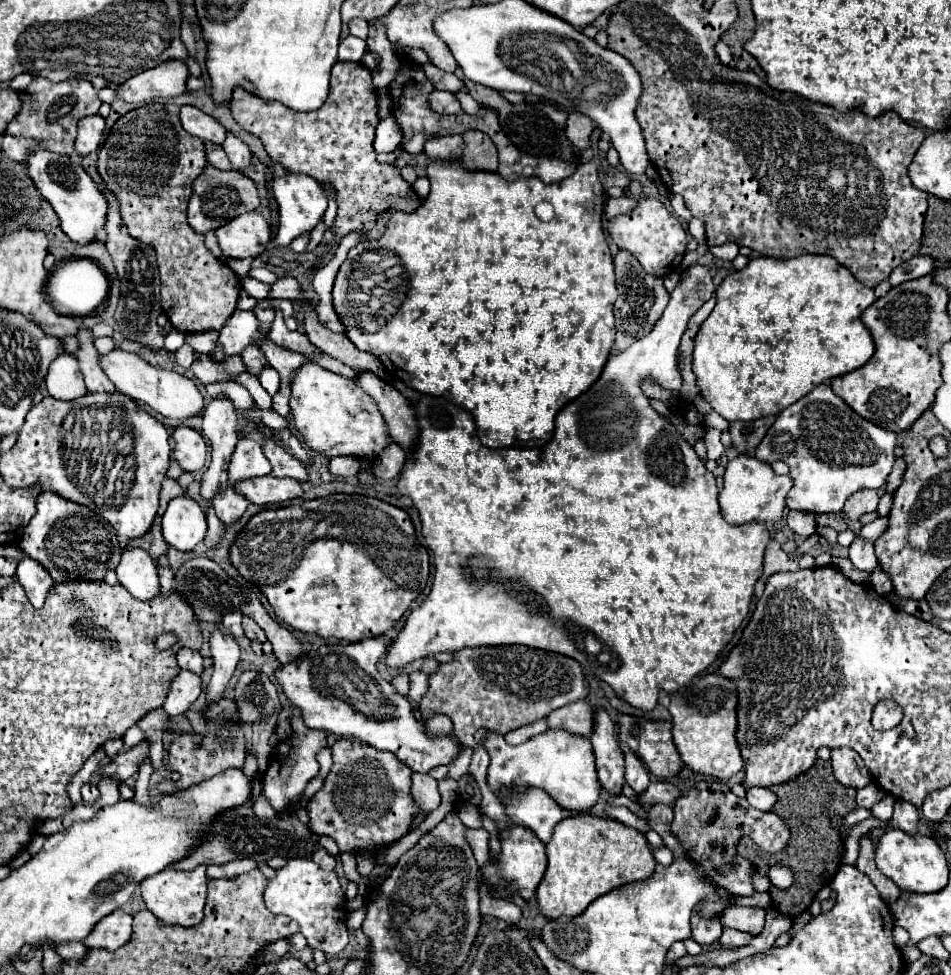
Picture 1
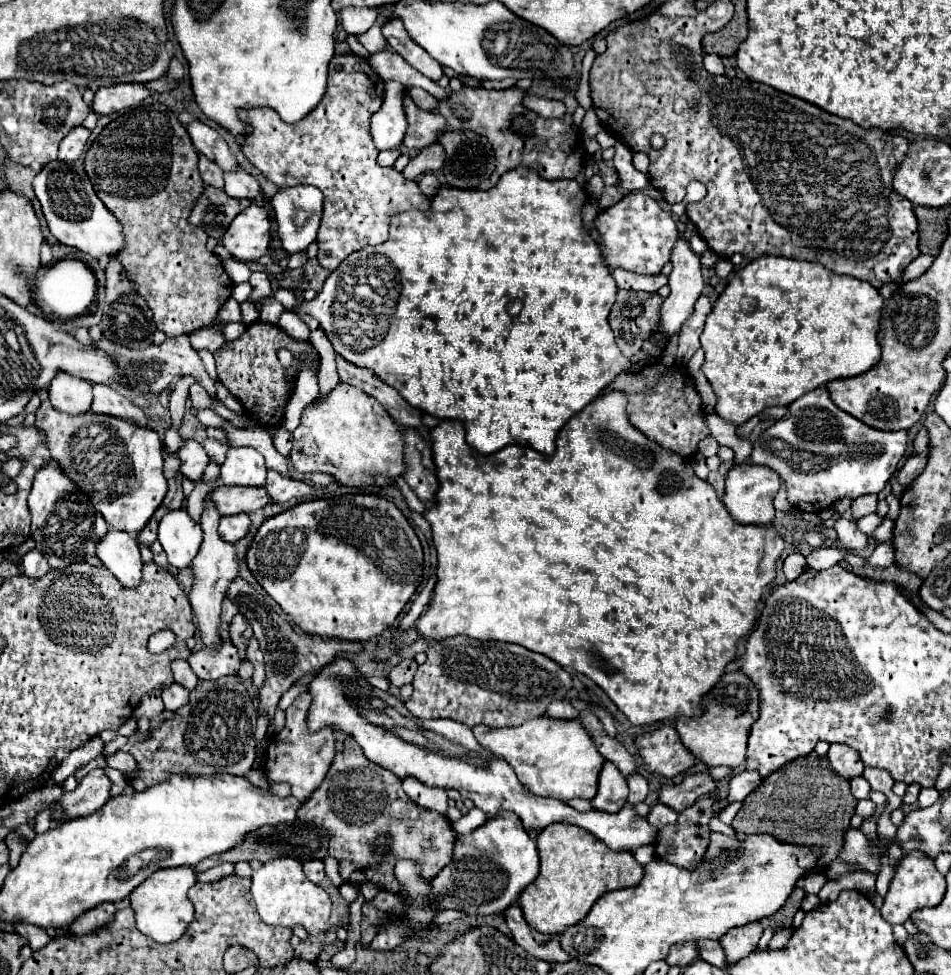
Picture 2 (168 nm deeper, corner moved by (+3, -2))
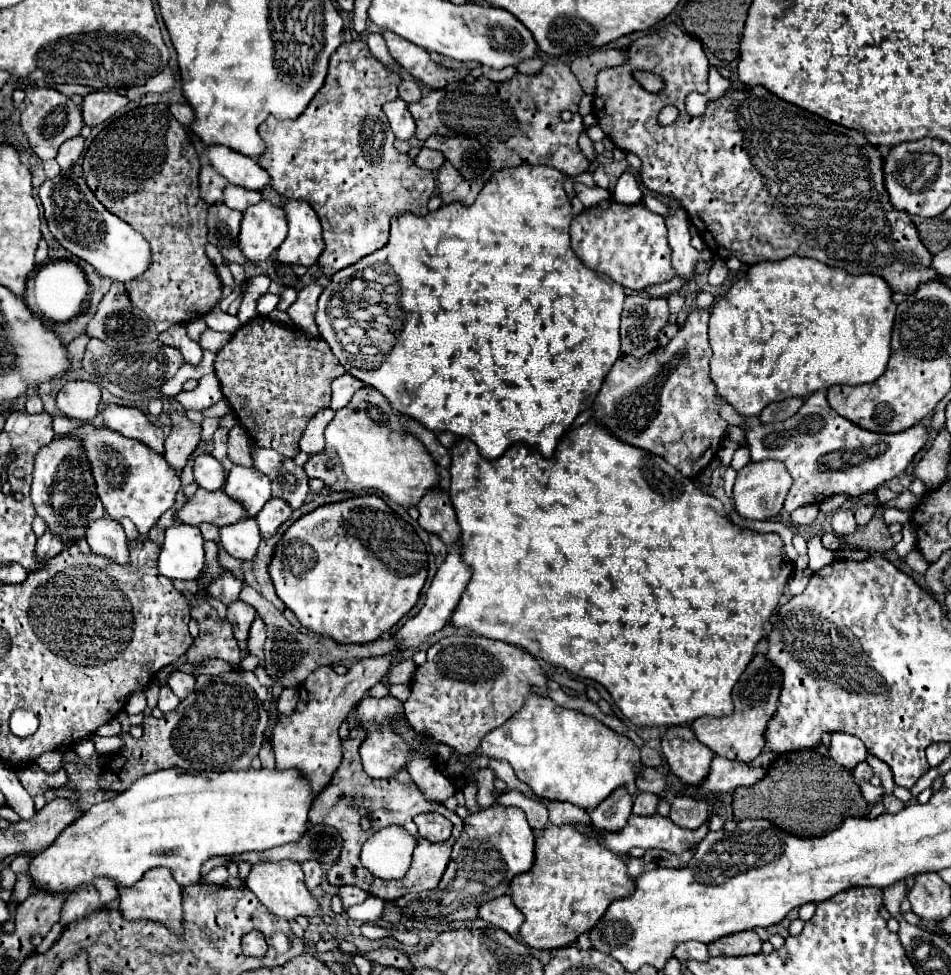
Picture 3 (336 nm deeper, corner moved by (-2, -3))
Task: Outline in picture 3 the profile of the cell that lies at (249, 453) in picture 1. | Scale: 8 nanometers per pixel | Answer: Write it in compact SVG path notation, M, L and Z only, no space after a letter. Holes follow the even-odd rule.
M232 466L224 492L238 504L242 504L248 518L254 518L264 504L270 500L270 480L262 472L256 472L256 468L244 468L244 466Z

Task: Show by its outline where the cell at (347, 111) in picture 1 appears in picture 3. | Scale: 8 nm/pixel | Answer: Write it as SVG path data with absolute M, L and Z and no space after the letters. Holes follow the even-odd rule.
M344 42L330 56L326 82L312 98L312 104L308 104L296 120L278 120L270 116L258 128L266 142L266 152L258 158L258 164L272 176L272 188L288 200L308 202L320 218L326 248L318 266L328 278L386 246L392 216L402 212L424 216L428 212L426 204L436 188L436 178L432 172L418 168L408 154L400 154L394 148L394 134L382 112L384 102L398 98L398 84L400 76L378 62L370 54L366 42Z

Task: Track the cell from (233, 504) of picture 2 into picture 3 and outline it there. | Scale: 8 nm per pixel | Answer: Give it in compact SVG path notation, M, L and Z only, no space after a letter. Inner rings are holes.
M202 488L196 490L196 494L176 512L176 520L182 524L198 526L202 522L210 522L218 528L240 522L244 518L244 510L228 500L222 490L218 492L206 492Z

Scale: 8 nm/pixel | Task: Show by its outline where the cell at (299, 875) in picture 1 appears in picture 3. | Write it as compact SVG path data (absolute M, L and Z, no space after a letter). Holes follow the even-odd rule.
M280 860L280 862L258 862L252 866L248 878L244 880L248 888L256 894L256 898L276 916L294 920L296 916L306 916L312 918L318 914L318 902L312 898L304 884L304 872L300 864L292 860Z

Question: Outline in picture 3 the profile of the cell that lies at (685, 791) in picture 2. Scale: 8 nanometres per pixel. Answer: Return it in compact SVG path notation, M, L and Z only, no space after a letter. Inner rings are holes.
M716 756L712 760L712 768L708 778L702 782L700 788L688 788L684 792L684 796L692 796L692 798L702 798L704 794L724 794L730 792L738 786L752 786L756 784L762 776L766 774L766 770L762 766L752 768L746 762L738 762L738 760L728 760L728 758L720 758Z

